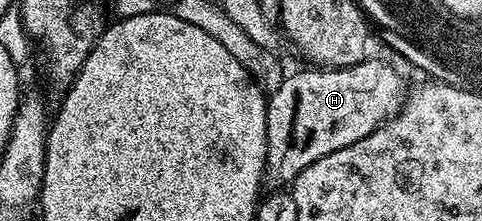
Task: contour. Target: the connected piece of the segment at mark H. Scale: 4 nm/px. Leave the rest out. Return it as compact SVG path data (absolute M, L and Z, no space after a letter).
M368 57L352 67L307 69L288 74L267 99L267 160L262 190L282 191L313 161L353 145L403 105L405 87L399 71L383 59Z

